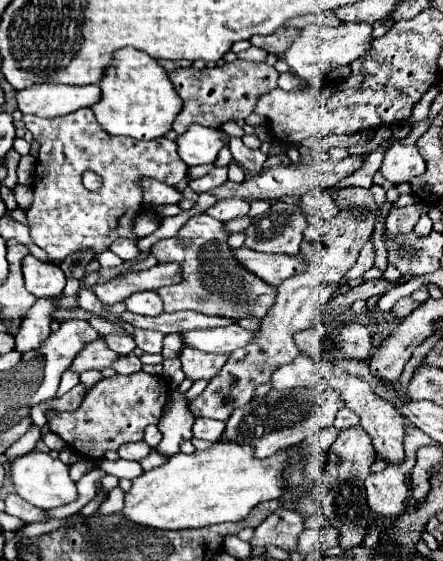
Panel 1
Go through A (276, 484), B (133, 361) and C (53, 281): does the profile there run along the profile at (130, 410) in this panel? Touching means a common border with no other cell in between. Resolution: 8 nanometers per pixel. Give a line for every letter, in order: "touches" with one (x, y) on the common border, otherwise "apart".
A: apart
B: touches (128, 374)
C: apart

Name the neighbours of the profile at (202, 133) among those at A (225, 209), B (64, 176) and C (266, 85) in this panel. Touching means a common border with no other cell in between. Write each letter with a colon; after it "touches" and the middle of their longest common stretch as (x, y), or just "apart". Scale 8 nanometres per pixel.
A: apart
B: touches (179, 155)
C: touches (201, 125)

